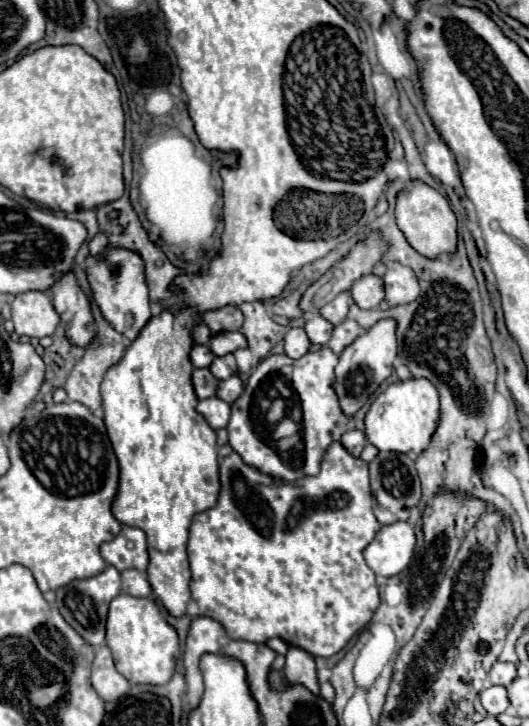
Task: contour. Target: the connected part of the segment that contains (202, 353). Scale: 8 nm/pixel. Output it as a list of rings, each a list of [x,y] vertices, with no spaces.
[[[196,344],[196,346],[192,348],[192,352],[190,352],[190,358],[192,358],[194,368],[208,368],[216,356],[212,354],[212,350],[210,350],[208,346]]]

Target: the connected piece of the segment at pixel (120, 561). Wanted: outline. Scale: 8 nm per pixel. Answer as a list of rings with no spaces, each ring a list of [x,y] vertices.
[[[122,526],[122,532],[100,546],[102,558],[112,564],[116,570],[136,568],[146,570],[148,568],[148,548],[146,548],[146,534],[140,528]]]

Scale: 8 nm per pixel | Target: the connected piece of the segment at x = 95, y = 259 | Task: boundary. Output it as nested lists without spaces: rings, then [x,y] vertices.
[[[110,244],[106,252],[98,256],[90,254],[86,258],[86,276],[94,294],[94,302],[102,312],[102,318],[110,322],[116,332],[120,332],[128,340],[134,340],[140,334],[140,328],[144,328],[144,324],[152,318],[142,256],[128,248]]]

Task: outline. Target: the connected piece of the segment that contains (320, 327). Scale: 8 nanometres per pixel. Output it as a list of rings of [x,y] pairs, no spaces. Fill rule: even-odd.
[[[314,314],[306,320],[306,334],[310,338],[310,344],[316,344],[316,346],[326,346],[330,336],[332,336],[332,324],[328,324],[328,320],[324,320],[320,314]]]

